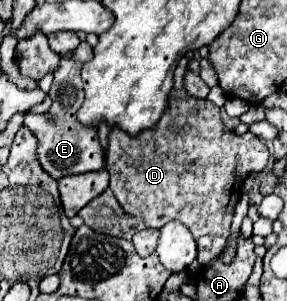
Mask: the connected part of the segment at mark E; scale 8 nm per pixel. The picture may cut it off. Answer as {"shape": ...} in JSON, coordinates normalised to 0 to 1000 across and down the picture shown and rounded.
{"shape":[[[216,193],[209,226],[188,239],[181,292],[167,306],[167,319],[181,319],[174,365],[153,379],[91,379],[84,392],[84,419],[105,425],[132,458],[132,532],[188,598],[209,598],[216,585],[244,578],[293,578],[362,558],[362,498],[341,465],[341,432],[321,412],[293,419],[265,399],[265,365],[293,339],[279,226],[279,206]]]}

